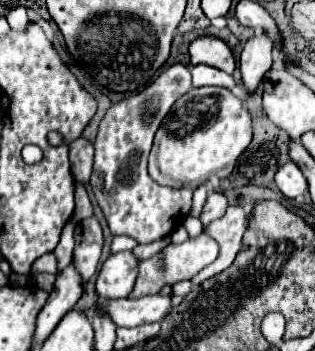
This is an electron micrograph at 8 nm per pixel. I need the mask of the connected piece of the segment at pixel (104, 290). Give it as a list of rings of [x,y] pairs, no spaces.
[[[130,252],[112,254],[98,272],[96,294],[100,298],[126,298],[136,280],[138,260]]]

